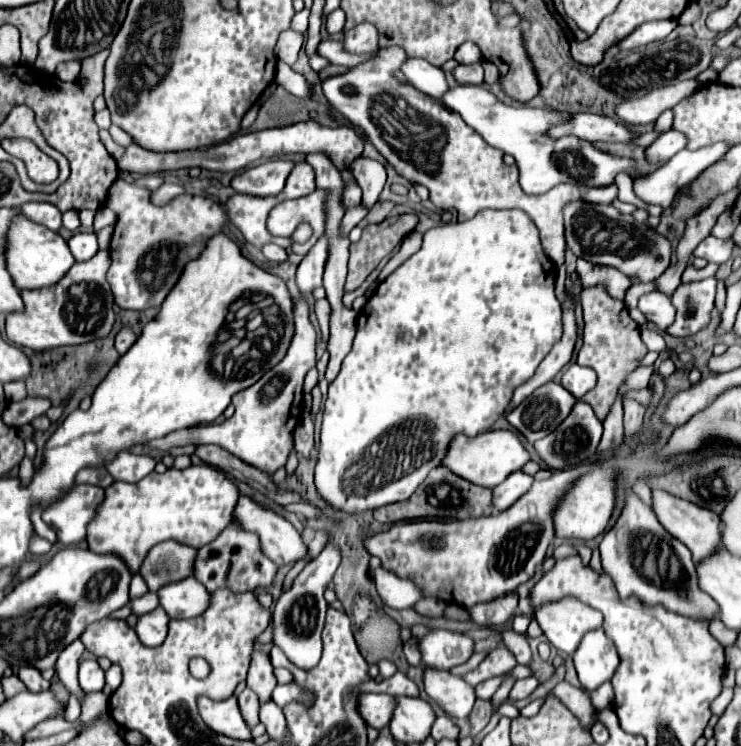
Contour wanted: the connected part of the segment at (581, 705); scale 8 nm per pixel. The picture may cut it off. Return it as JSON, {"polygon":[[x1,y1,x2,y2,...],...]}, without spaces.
{"polygon":[[559,682,555,688,553,688,553,694,575,714,575,718,581,722,581,728,589,730,595,722,595,708,589,700,589,694,567,684,567,682]]}

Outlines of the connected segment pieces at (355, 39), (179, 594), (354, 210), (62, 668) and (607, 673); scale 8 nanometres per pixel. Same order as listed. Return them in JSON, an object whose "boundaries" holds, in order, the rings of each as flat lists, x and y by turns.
{"boundaries":[[[363,22,357,28,351,28,345,32,343,44,345,44,345,50,349,50,353,54,361,54,361,52,369,54,379,48,377,40,379,40,377,28,373,28,373,24,369,24,369,22]],[[193,576,167,584,159,592,161,606,171,618,195,618,201,616,211,602,211,594,203,584,199,584]],[[357,204,357,206,347,208,347,212,343,216,343,222,341,222,341,232,343,234,349,234,351,228,355,228,367,216,367,212,369,212,369,208,363,206,363,204]],[[75,640,59,654,59,658,55,662,57,678,67,686,67,690,71,694,77,694,79,700,83,700,83,696,85,696,85,692,81,692,81,688,77,684,77,662,79,662,83,650,85,650,85,646,81,644,81,640]],[[603,628,589,630,581,638,581,644,577,646,573,660,575,660,575,670,579,674,579,682,589,692,595,690,599,684,611,680,619,664,617,650,613,642,605,636]]]}

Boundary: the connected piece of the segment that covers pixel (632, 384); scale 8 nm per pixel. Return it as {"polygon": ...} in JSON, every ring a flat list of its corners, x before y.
{"polygon":[[641,366,641,368,637,368,633,374,629,374,629,380,625,382,627,390,629,390,629,388,645,388,645,386,649,384,649,378,651,378,653,370,655,370,653,366]]}

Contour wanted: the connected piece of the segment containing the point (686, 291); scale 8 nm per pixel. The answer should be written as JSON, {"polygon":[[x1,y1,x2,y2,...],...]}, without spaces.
{"polygon":[[707,278,693,284,681,284,673,292,671,300,677,308,677,318,675,324,667,328,669,334,689,338,709,322,715,302,715,284,715,278]]}

